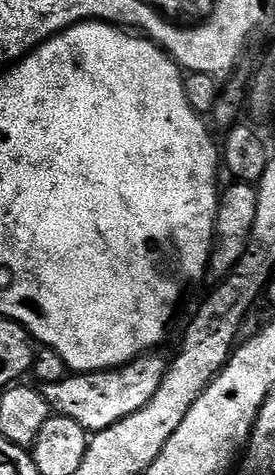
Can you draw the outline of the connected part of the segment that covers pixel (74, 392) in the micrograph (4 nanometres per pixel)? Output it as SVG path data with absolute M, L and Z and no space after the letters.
M157 352L143 353L142 356L121 365L118 369L105 369L99 373L76 373L65 375L59 381L50 381L41 386L44 399L48 399L51 410L59 417L76 419L80 427L91 434L120 423L128 415L140 411L156 395L160 383L166 378L167 358L157 357Z

